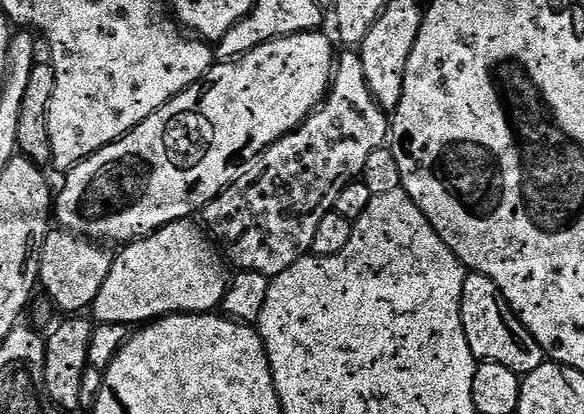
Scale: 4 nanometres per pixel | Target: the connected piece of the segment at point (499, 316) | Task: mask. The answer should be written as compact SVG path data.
M470 271L465 275L467 277L460 282L462 300L458 314L462 317L462 331L474 358L479 362L500 363L519 375L536 371L536 367L544 364L540 343L532 339L532 335L523 328L517 317L508 315L507 306L496 283L492 283L492 279L488 279L483 273Z

